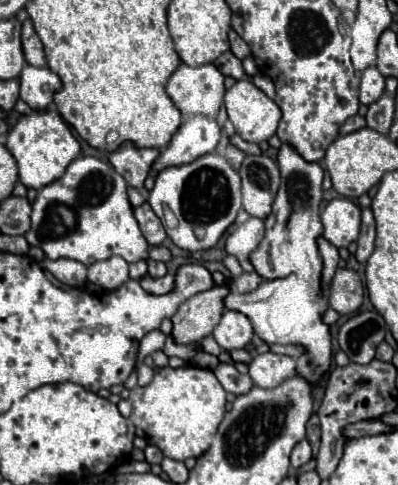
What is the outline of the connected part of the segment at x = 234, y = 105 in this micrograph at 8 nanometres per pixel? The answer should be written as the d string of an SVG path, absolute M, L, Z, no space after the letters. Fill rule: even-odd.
M240 79L226 91L224 105L236 133L250 143L268 141L282 119L280 107L266 97L250 79Z

